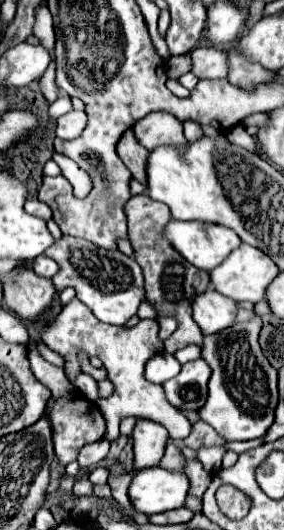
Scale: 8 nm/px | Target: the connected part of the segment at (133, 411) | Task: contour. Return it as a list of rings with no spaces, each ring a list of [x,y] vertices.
[[[72,299],[62,311],[48,319],[44,327],[40,329],[42,341],[56,353],[60,353],[66,359],[66,375],[74,377],[78,373],[78,359],[76,353],[82,349],[90,357],[98,357],[108,373],[108,379],[114,385],[114,393],[107,398],[97,400],[95,403],[106,421],[106,435],[104,439],[116,441],[120,437],[120,421],[124,417],[136,417],[136,419],[148,419],[164,425],[170,433],[170,437],[184,439],[190,433],[190,421],[176,409],[172,407],[162,391],[162,385],[150,383],[144,377],[144,365],[150,357],[160,353],[164,345],[158,339],[158,321],[156,319],[142,319],[136,327],[124,329],[124,327],[114,327],[98,321],[92,311],[80,303],[78,299]]]

